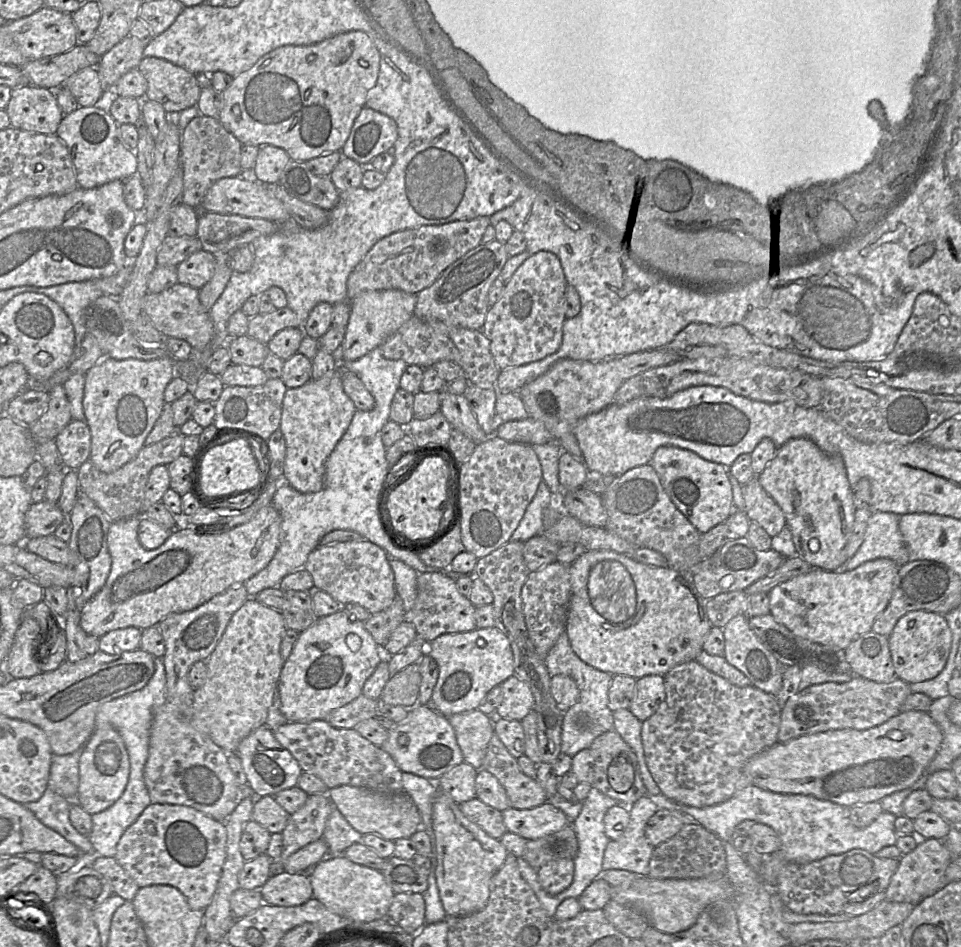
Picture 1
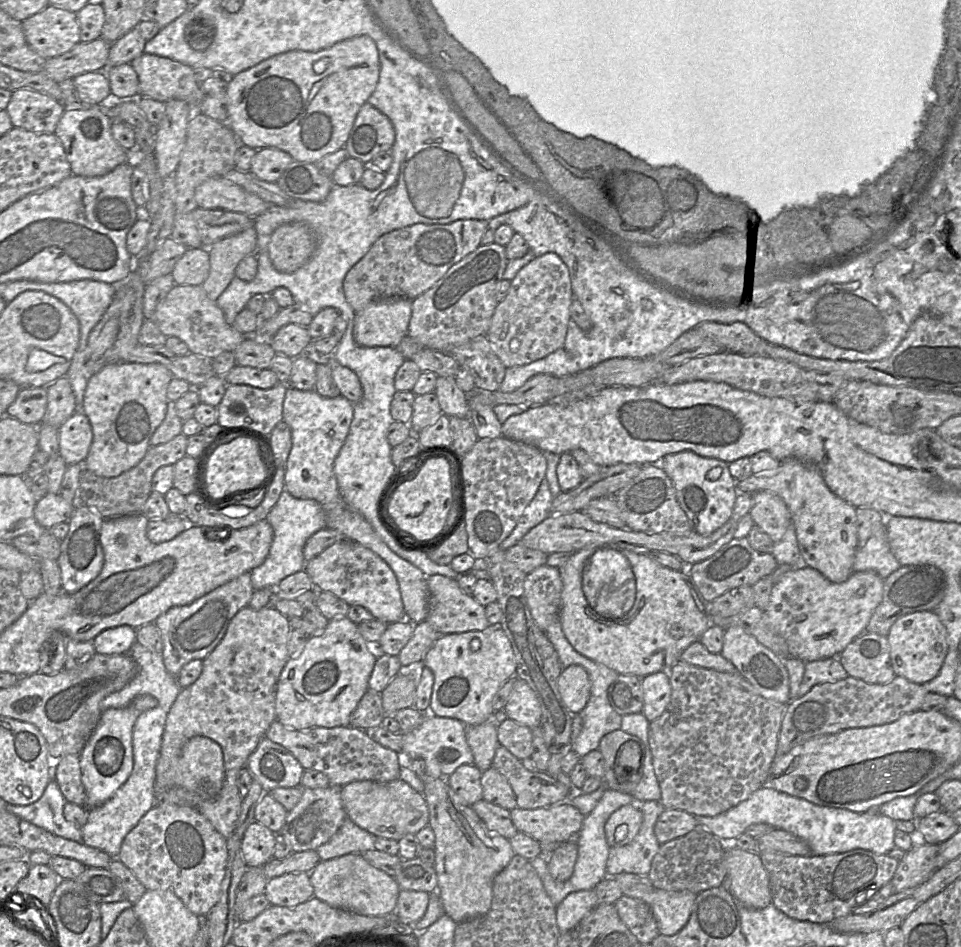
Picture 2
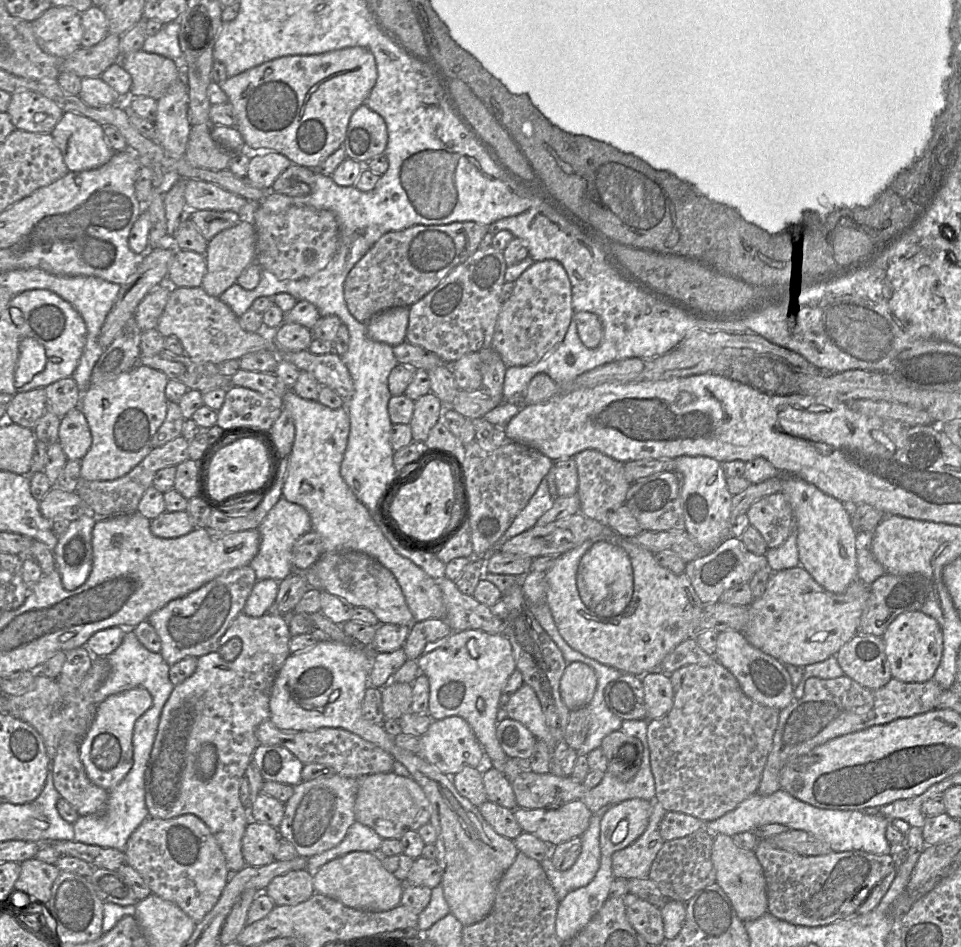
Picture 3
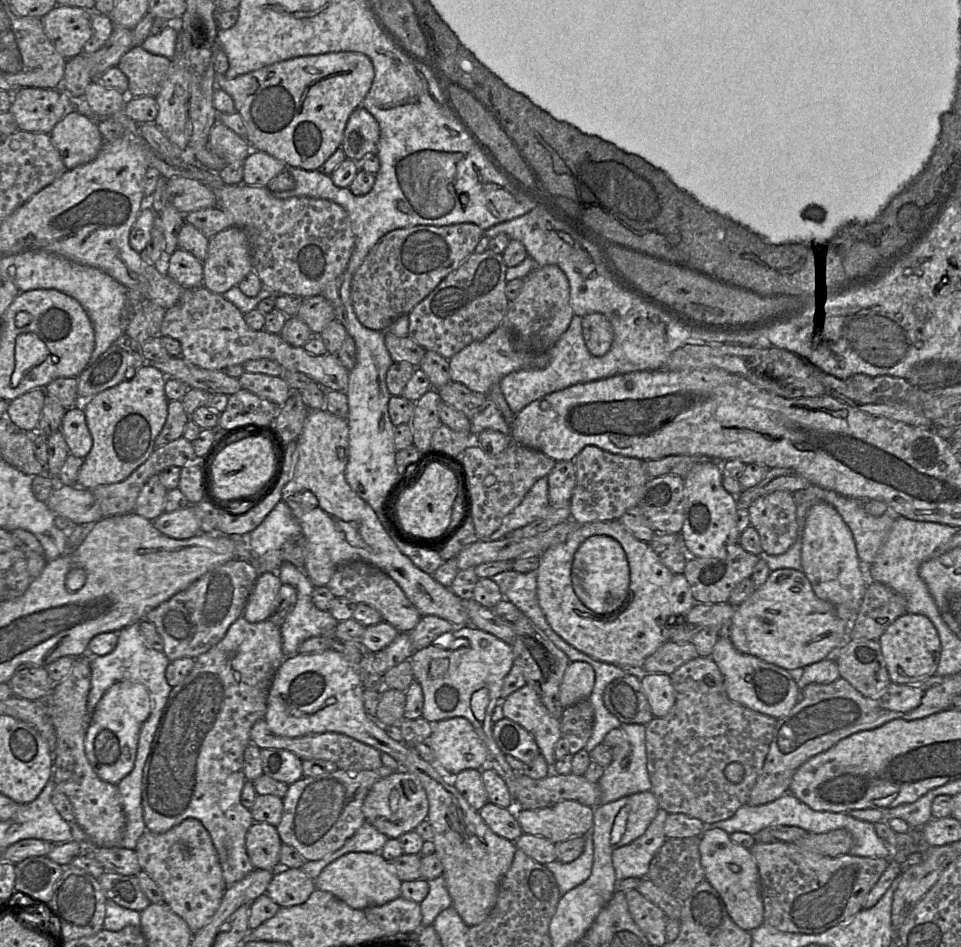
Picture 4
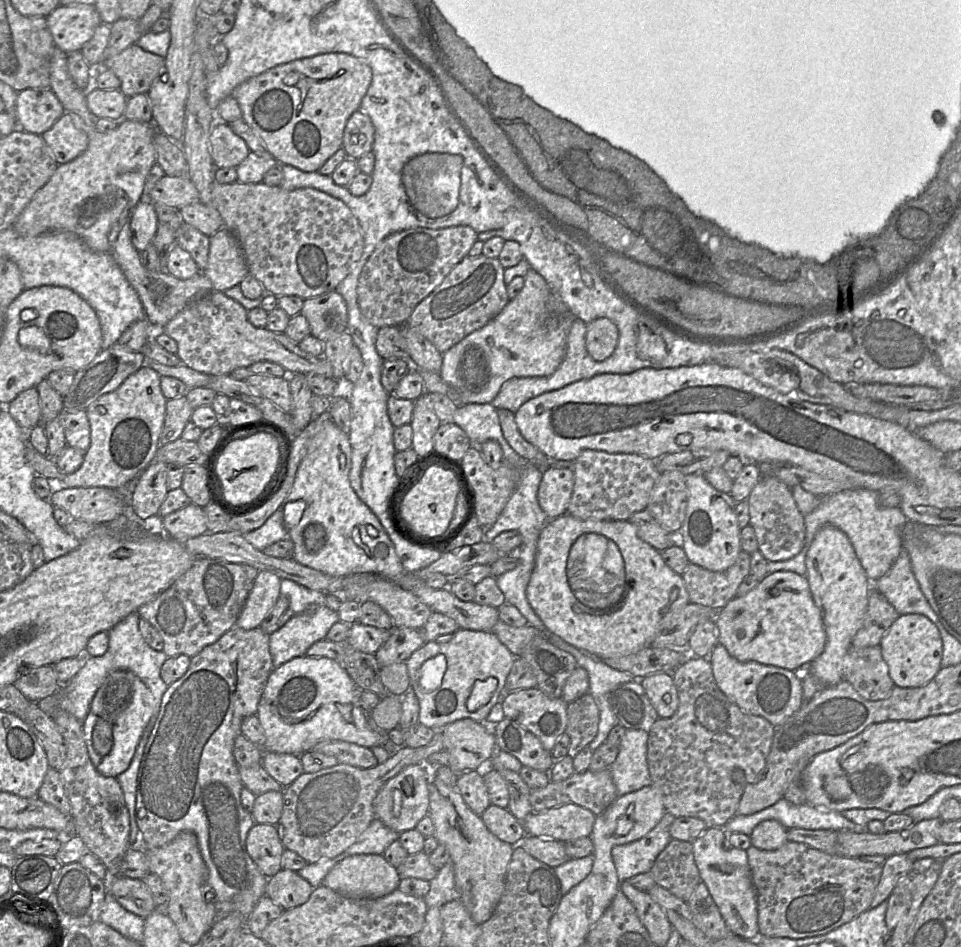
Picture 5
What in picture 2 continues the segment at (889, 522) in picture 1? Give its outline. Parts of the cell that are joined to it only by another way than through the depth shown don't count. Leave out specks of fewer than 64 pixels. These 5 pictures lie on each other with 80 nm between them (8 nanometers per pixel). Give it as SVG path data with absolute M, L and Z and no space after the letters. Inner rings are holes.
M884 526L872 537L870 537L864 546L860 546L858 548L853 563L854 572L874 572L882 579L886 579L900 567L901 565L890 549Z

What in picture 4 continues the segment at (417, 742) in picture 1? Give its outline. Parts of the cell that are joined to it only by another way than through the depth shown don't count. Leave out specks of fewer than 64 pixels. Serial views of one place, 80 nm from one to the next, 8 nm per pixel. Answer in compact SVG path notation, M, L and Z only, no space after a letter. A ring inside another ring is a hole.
M453 717L433 724L427 743L434 752L435 764L443 772L457 775L465 769L487 766L487 750L471 722Z

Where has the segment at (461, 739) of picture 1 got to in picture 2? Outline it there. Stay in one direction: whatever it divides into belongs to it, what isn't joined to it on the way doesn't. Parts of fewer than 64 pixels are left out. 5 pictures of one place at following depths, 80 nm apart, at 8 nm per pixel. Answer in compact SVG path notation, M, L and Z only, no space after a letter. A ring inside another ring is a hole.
M493 718L481 724L466 726L466 739L474 757L473 764L481 771L492 766L499 746L497 726Z

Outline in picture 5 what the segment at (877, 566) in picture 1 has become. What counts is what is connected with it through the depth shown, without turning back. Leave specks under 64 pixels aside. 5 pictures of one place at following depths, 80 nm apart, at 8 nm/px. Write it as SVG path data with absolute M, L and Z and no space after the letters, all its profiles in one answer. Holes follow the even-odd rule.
M792 571L767 574L759 585L744 596L736 596L718 611L715 618L718 643L739 662L755 661L790 671L803 669L822 654L826 633L820 610L815 605L806 576Z

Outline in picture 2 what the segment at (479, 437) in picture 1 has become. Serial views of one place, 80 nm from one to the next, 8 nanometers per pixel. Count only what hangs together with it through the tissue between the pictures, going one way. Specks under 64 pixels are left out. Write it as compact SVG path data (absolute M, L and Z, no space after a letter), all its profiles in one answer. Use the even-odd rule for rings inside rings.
M438 376L434 393L444 415L469 418L468 395L457 386L455 377Z

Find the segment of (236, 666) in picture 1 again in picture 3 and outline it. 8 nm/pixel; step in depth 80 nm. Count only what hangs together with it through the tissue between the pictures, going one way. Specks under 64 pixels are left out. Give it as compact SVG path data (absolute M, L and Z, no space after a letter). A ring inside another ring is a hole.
M241 612L217 642L216 650L198 657L194 673L173 688L162 709L157 735L145 770L145 803L149 816L171 819L193 814L200 818L217 840L231 874L246 866L242 855L242 838L250 815L248 808L240 800L240 784L259 744L256 728L270 717L272 687L285 660L291 654L291 637L288 616L268 612L261 617L251 617ZM204 744L212 744L217 752L215 773L206 780L200 778L196 771L197 755Z

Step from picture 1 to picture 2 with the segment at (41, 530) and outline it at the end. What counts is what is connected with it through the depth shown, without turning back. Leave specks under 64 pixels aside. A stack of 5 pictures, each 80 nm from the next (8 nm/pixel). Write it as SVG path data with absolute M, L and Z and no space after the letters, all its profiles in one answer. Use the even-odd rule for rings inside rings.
M48 492L36 502L34 517L39 525L51 529L58 523L69 522L75 507L76 503L66 501L59 493Z

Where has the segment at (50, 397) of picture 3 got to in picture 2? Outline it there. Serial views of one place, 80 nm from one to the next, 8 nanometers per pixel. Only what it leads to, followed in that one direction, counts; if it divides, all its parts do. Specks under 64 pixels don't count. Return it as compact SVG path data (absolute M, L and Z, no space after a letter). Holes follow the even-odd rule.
M66 376L57 379L46 388L47 407L41 424L59 428L77 411L75 395Z

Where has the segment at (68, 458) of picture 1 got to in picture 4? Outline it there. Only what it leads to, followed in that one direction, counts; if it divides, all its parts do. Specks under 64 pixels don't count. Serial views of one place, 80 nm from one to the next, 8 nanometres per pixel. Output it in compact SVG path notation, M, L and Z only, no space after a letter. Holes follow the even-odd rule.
M81 405L66 411L61 423L61 432L69 453L84 459L92 448L93 440Z

